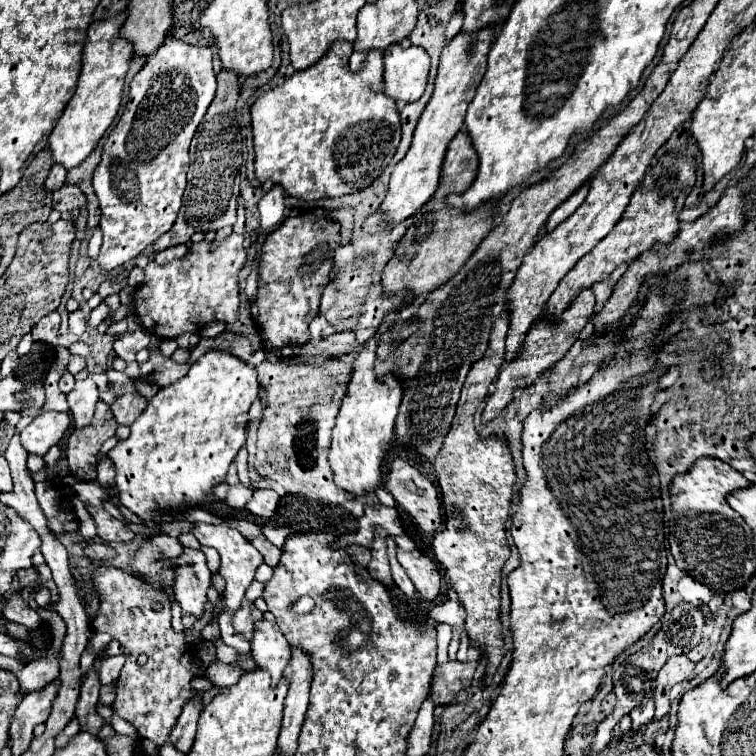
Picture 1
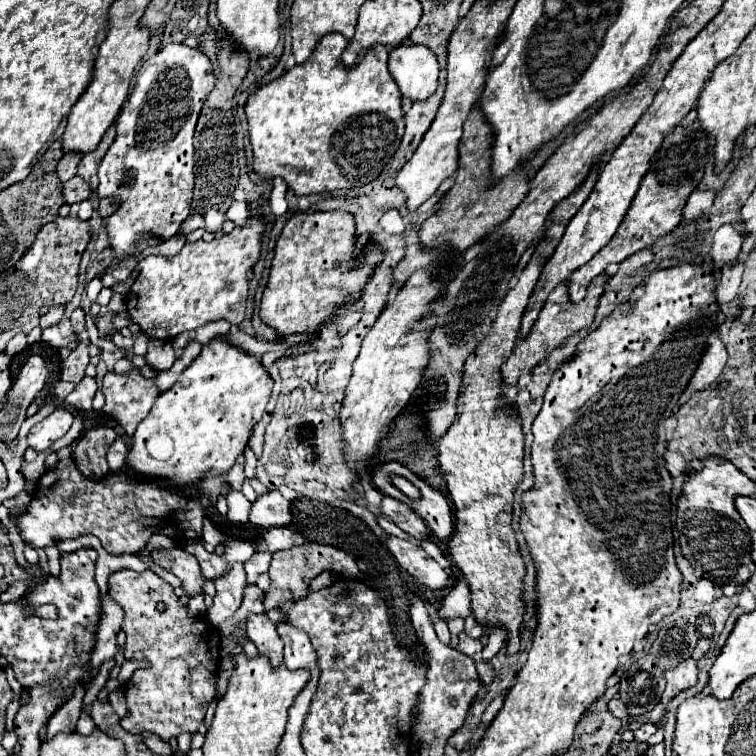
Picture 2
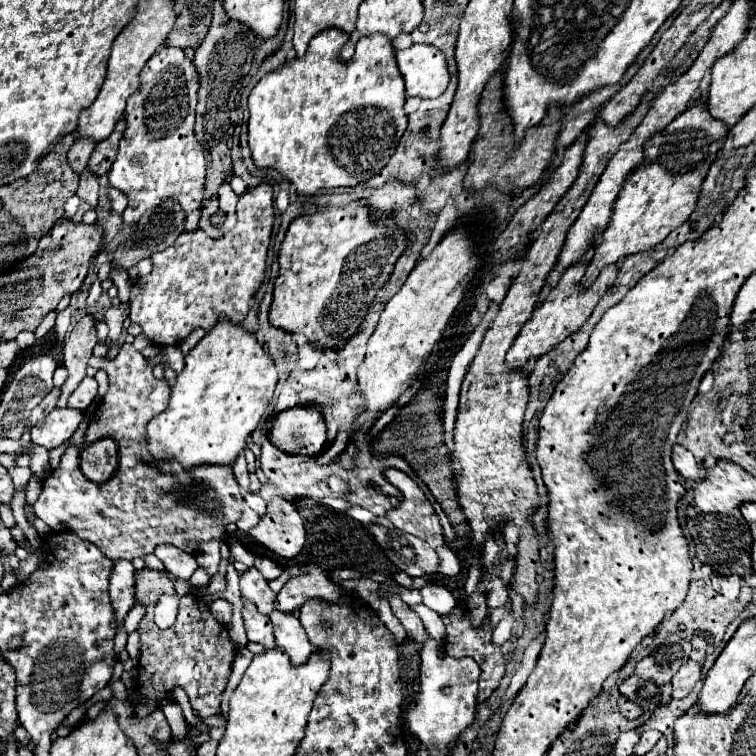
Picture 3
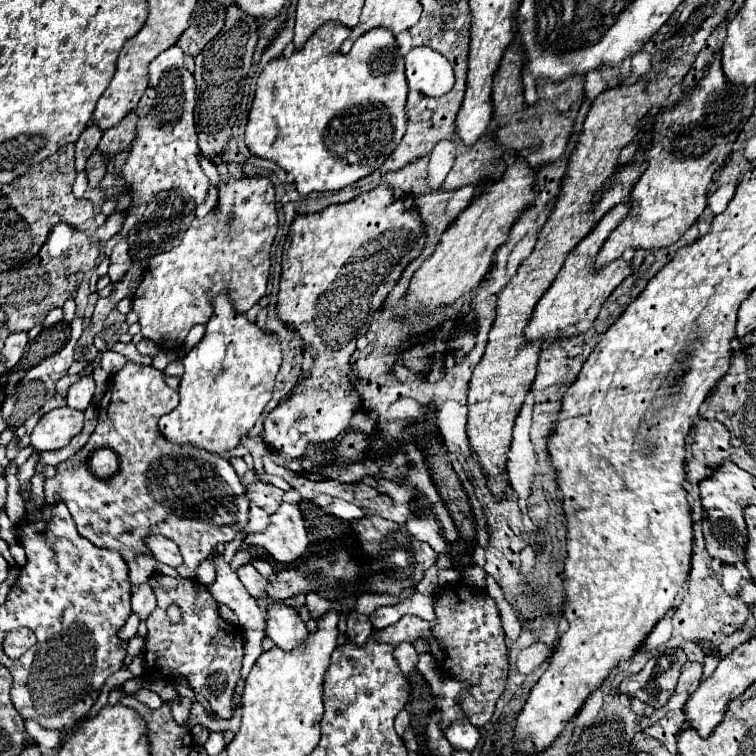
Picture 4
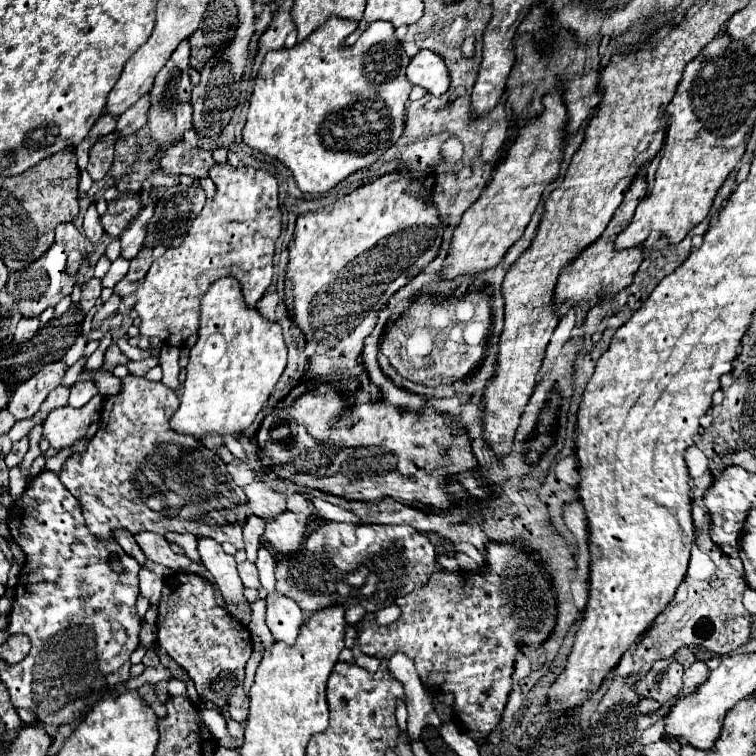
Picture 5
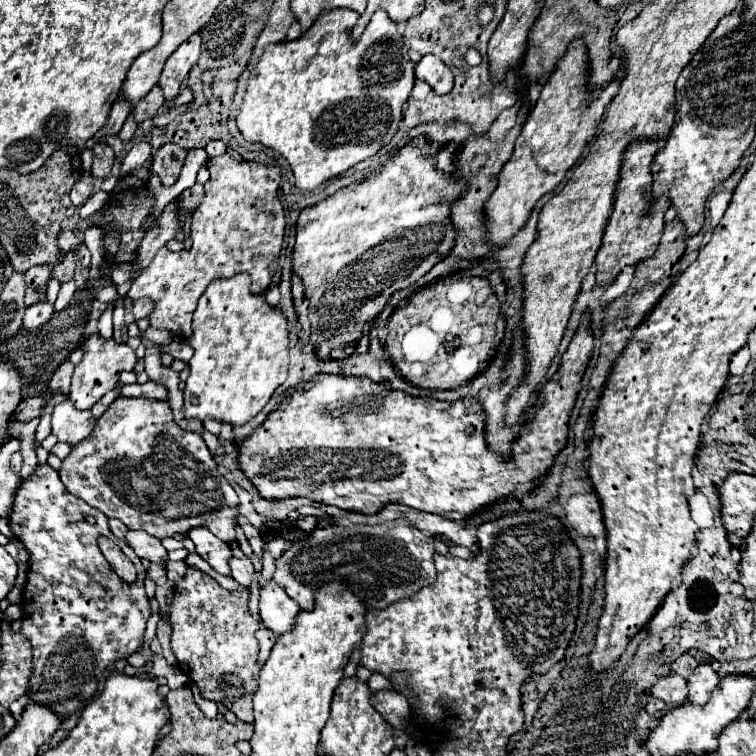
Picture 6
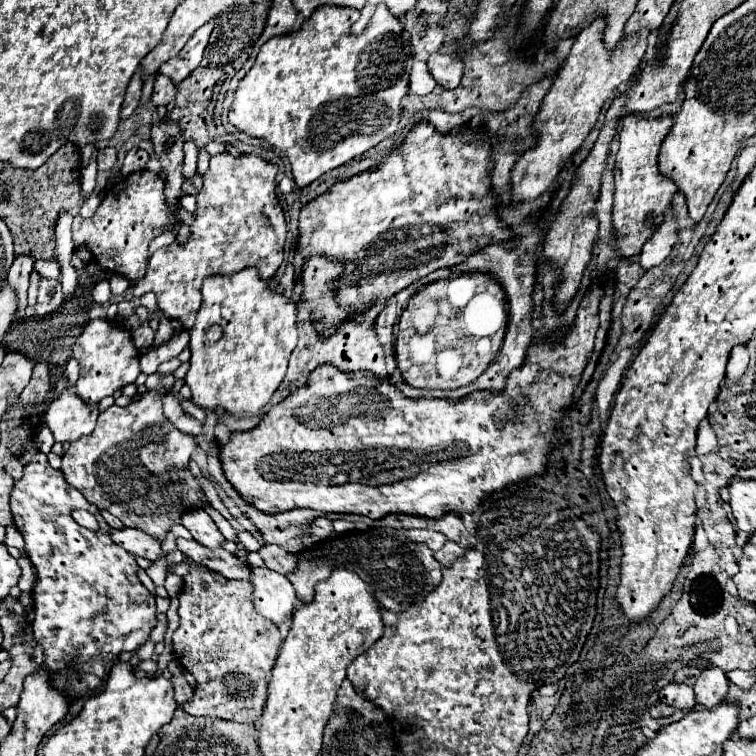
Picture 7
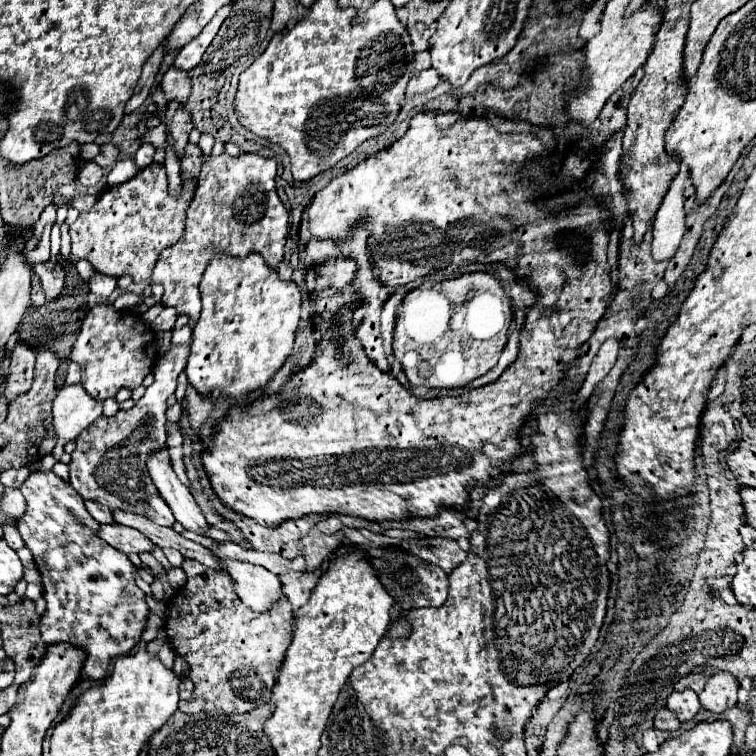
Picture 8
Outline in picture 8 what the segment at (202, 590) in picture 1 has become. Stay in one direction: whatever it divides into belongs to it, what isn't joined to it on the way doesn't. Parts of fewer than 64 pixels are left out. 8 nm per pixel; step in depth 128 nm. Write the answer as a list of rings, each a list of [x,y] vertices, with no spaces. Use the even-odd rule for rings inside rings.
[[[102,524],[98,530],[98,536],[124,554],[130,554],[130,552],[140,554],[140,552],[152,552],[154,550],[152,540],[148,540],[140,530],[134,530],[130,526]]]

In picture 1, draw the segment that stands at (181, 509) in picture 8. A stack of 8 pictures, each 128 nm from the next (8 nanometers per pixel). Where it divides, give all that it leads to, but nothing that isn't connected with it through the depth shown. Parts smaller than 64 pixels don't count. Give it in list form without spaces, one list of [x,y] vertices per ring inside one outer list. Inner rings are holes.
[[[266,620],[256,622],[256,632],[252,640],[252,658],[258,664],[258,668],[270,672],[272,682],[276,686],[292,658],[292,648],[276,624]]]

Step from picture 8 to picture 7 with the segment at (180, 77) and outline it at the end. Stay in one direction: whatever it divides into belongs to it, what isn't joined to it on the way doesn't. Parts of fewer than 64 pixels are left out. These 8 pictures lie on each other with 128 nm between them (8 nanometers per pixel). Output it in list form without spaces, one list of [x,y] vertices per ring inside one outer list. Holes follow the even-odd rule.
[[[158,74],[156,82],[154,82],[154,90],[152,90],[150,102],[154,106],[166,106],[166,104],[170,104],[174,100],[174,96],[176,96],[176,86],[172,84],[172,80],[162,76],[162,74]]]

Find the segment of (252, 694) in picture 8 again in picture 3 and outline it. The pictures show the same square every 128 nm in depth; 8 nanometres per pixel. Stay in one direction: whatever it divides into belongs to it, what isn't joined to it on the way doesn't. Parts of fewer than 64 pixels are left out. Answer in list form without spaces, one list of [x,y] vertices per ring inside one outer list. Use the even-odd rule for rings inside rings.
[[[150,568],[136,572],[134,584],[134,600],[146,608],[146,616],[138,624],[140,634],[140,664],[138,664],[138,678],[136,678],[136,692],[146,702],[136,702],[134,718],[144,718],[162,706],[162,702],[172,694],[174,688],[184,688],[190,706],[198,718],[208,718],[220,712],[222,692],[226,688],[232,660],[234,660],[234,646],[228,638],[226,626],[214,620],[206,602],[194,594],[180,596],[180,610],[176,622],[168,630],[160,630],[154,622],[154,604],[156,598],[162,594],[174,594],[174,584],[164,576],[164,572],[156,572]]]

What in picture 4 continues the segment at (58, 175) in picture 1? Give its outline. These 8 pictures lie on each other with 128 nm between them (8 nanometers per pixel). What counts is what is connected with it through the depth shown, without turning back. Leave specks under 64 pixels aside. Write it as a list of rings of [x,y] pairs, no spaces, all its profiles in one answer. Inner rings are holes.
[[[90,124],[80,134],[80,138],[76,140],[76,172],[82,172],[84,170],[84,164],[86,164],[88,156],[96,150],[100,138],[102,138],[102,130],[98,130],[94,124]]]

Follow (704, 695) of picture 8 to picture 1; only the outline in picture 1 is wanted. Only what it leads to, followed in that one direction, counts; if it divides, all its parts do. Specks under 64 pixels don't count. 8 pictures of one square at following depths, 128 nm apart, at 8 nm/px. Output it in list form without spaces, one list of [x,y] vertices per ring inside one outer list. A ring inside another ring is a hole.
[[[678,656],[668,658],[668,664],[666,664],[666,666],[662,666],[662,670],[658,672],[656,687],[654,689],[654,718],[656,720],[660,720],[670,711],[670,688],[672,688],[676,682],[690,680],[690,676],[692,676],[694,662],[692,662],[688,656],[686,656],[686,658],[680,658],[680,660],[682,660],[682,664],[678,664]],[[674,660],[676,660],[676,662],[674,662]]]

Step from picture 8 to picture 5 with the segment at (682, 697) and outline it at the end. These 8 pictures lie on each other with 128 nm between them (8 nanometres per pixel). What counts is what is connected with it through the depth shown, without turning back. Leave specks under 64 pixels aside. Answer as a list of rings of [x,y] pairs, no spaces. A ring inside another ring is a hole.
[[[664,658],[654,662],[650,672],[634,684],[634,692],[644,698],[652,698],[660,704],[672,702],[678,698],[682,688],[684,666],[674,658]]]

